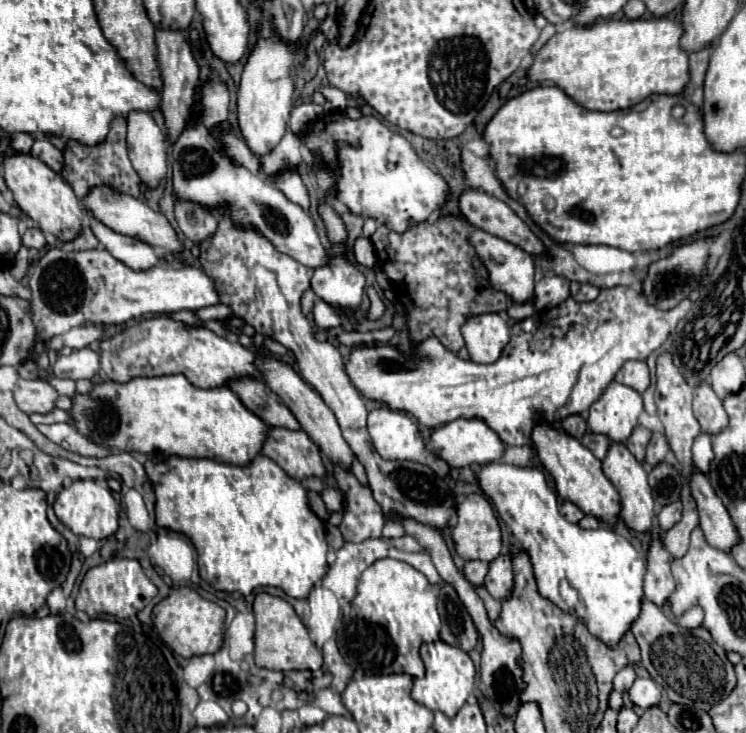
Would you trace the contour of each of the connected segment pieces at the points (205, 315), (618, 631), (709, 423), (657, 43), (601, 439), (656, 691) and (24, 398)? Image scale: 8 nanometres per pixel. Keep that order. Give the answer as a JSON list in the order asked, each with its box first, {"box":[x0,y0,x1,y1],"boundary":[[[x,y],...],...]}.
[{"box":[194,304,230,320],"boundary":[[[220,304],[220,306],[208,306],[208,308],[200,308],[200,310],[196,310],[194,312],[200,320],[222,320],[222,318],[226,318],[226,316],[230,316],[230,310],[228,310],[228,306],[224,306],[224,304]]]},{"box":[476,462,646,646],"boundary":[[[490,462],[480,466],[476,480],[482,492],[494,500],[494,506],[512,536],[532,558],[540,594],[552,600],[560,610],[580,618],[590,634],[608,642],[608,646],[616,646],[638,618],[640,600],[644,596],[642,580],[646,566],[634,546],[612,530],[584,530],[562,518],[556,492],[548,488],[546,478],[538,468]]]},{"box":[694,382,728,436],"boundary":[[[704,382],[704,386],[698,386],[694,392],[694,416],[700,422],[702,432],[708,436],[714,436],[724,430],[724,426],[728,426],[728,414],[724,410],[724,404],[714,394],[708,382]]]},{"box":[528,18,690,110],"boundary":[[[672,18],[602,20],[592,28],[572,26],[550,38],[534,56],[528,78],[552,82],[588,110],[624,110],[652,94],[682,94],[690,82],[688,52],[680,48],[684,26]]]},{"box":[582,432,610,460],"boundary":[[[588,432],[588,434],[584,434],[582,444],[584,444],[584,446],[588,446],[596,458],[604,460],[604,456],[608,454],[608,448],[610,448],[610,438],[608,438],[608,436],[604,436],[604,434]]]},{"box":[628,678,662,710],"boundary":[[[636,678],[636,682],[632,684],[632,688],[628,690],[630,700],[640,706],[642,710],[648,710],[652,706],[658,706],[662,690],[656,682],[652,682],[650,678]]]},{"box":[14,378,60,414],"boundary":[[[20,378],[14,388],[14,400],[26,414],[48,414],[56,408],[60,394],[46,380],[24,380]]]}]

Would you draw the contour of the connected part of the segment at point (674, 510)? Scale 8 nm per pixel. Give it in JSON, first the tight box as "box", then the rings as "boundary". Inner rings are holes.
{"box":[658,500,682,530],"boundary":[[[680,500],[662,506],[662,510],[660,510],[660,514],[658,514],[658,520],[660,520],[662,530],[672,528],[672,526],[680,520],[680,514],[682,514],[682,504],[680,504]]]}

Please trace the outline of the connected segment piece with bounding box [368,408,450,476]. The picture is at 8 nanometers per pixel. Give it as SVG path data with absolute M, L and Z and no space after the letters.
M376 408L368 414L368 432L372 438L372 444L376 448L376 452L386 458L386 460L412 460L412 462L424 462L426 466L430 466L432 470L436 470L436 474L446 476L450 466L438 458L436 454L432 454L426 448L426 442L418 430L418 424L404 412L394 412L390 408Z

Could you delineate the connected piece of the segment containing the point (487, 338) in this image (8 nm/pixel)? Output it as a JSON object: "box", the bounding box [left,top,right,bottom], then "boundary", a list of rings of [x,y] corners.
{"box":[462,314,510,362],"boundary":[[[480,314],[462,326],[466,348],[472,362],[496,362],[502,348],[508,344],[510,328],[506,326],[506,316],[500,314]]]}

